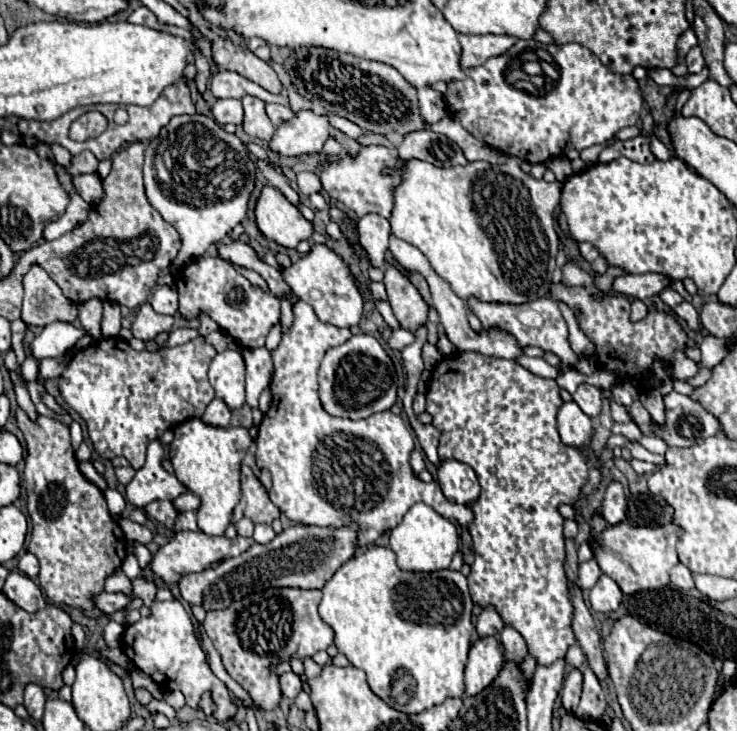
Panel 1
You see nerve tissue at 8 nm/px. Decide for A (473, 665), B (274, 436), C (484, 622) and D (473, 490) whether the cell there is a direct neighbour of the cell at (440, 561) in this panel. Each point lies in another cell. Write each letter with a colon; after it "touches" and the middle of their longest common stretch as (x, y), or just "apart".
A: apart
B: touches (423, 503)
C: apart
D: apart

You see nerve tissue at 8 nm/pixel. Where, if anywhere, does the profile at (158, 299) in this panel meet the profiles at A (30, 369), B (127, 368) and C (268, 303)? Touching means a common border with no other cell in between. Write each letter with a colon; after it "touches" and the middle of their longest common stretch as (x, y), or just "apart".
A: apart
B: apart
C: touches (178, 296)

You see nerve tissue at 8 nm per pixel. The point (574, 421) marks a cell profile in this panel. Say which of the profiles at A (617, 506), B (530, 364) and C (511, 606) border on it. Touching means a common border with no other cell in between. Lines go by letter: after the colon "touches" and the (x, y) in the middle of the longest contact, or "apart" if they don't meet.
A: apart
B: apart
C: touches (558, 431)

